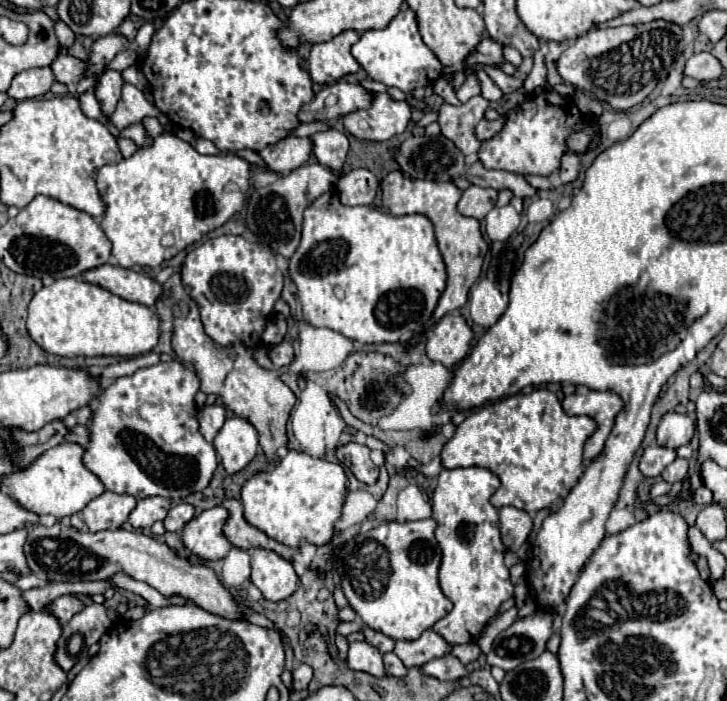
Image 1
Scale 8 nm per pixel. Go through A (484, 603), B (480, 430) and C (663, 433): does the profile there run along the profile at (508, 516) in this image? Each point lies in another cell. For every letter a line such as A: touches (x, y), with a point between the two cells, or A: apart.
A: touches (499, 530)
B: touches (518, 509)
C: apart

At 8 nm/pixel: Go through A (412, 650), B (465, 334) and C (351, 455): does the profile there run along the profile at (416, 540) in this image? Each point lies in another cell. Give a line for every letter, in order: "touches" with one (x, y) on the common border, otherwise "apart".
A: touches (416, 638)
B: apart
C: apart

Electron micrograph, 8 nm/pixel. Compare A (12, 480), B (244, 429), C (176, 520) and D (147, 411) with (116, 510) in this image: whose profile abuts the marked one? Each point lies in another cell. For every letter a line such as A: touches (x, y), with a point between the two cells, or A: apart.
A: touches (90, 501)
B: apart
C: apart
D: touches (121, 493)

